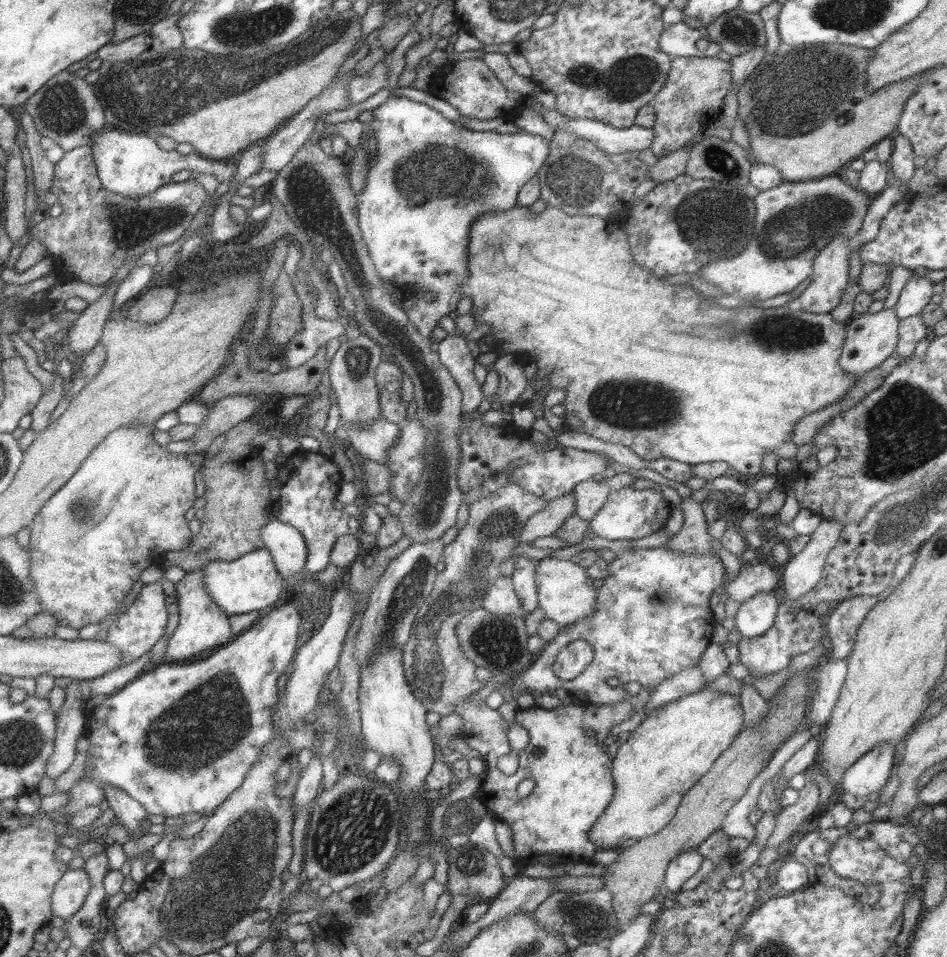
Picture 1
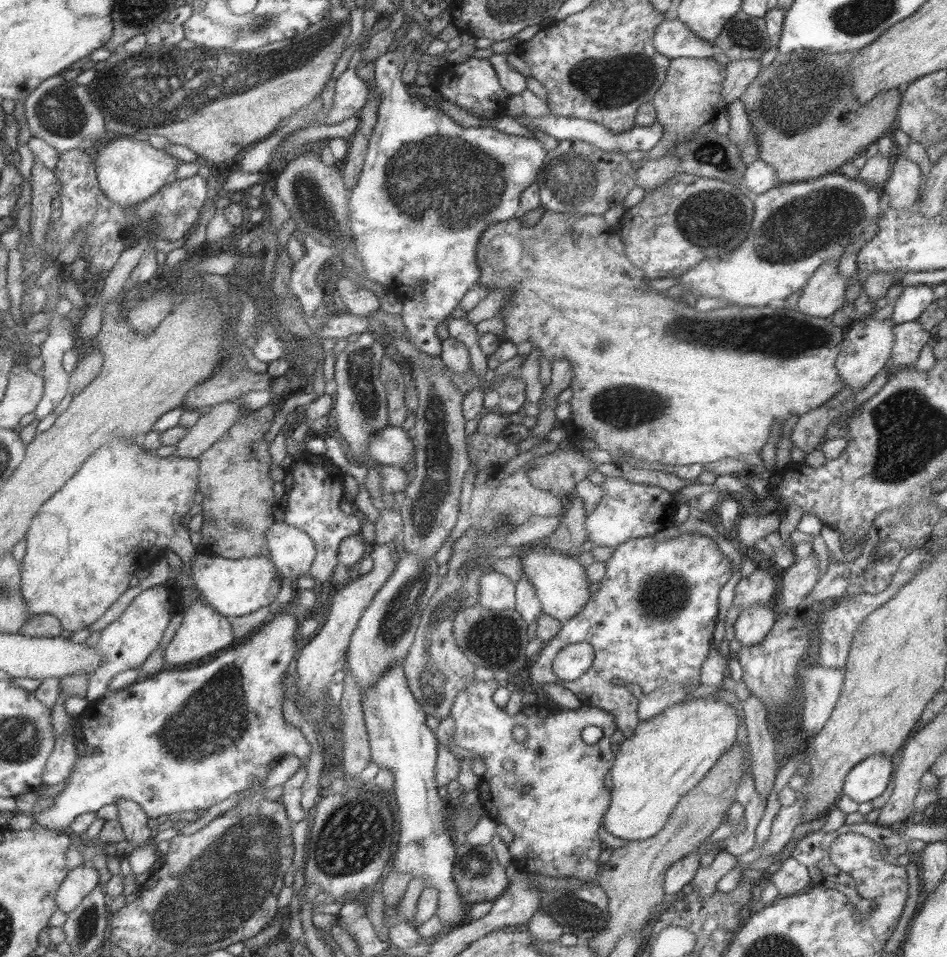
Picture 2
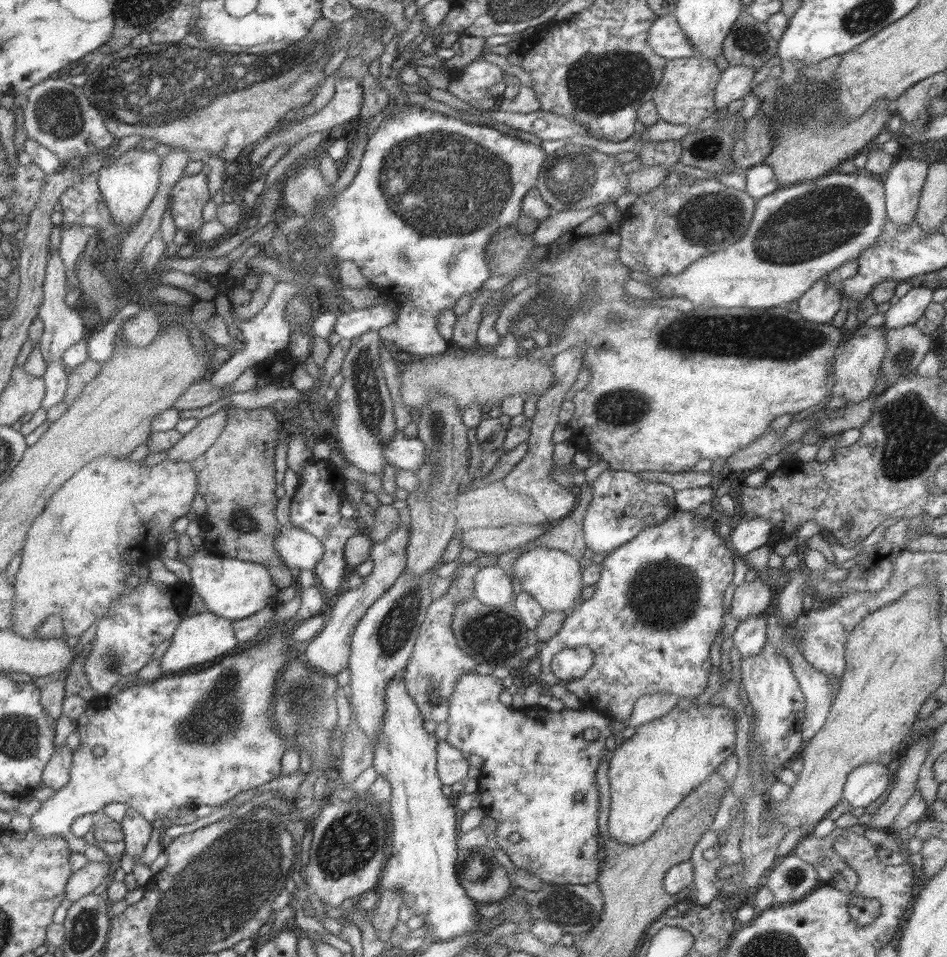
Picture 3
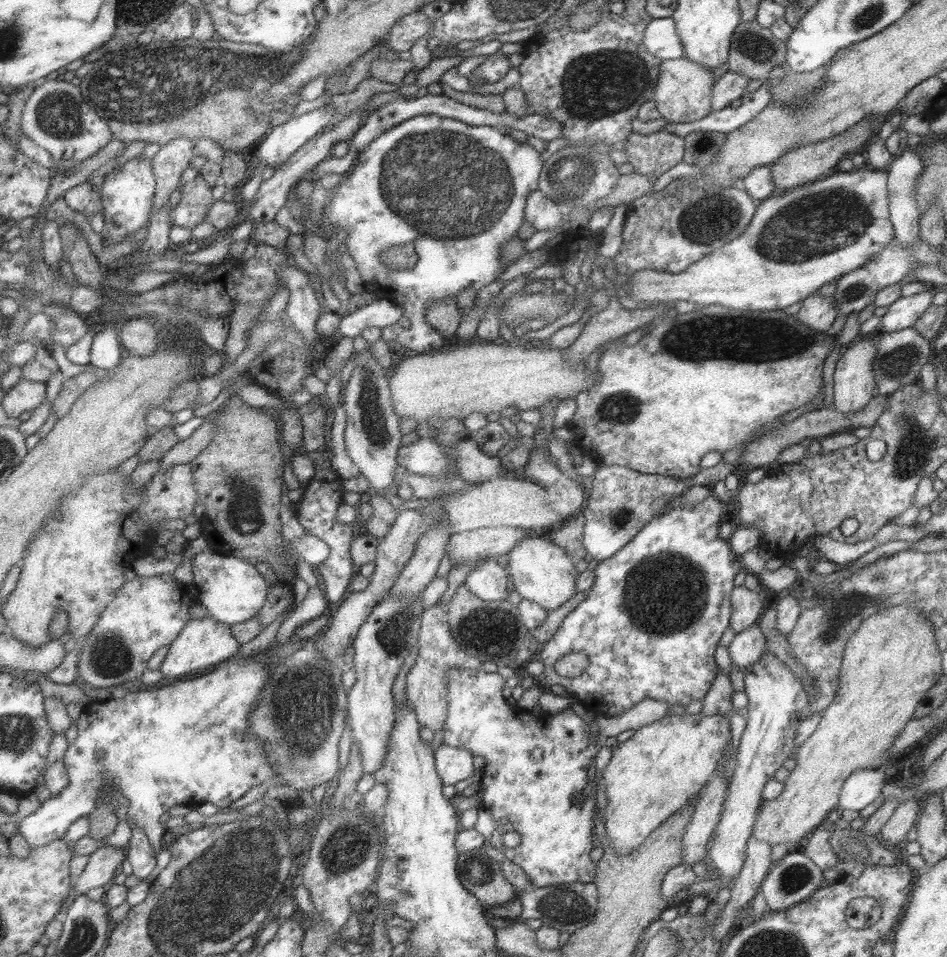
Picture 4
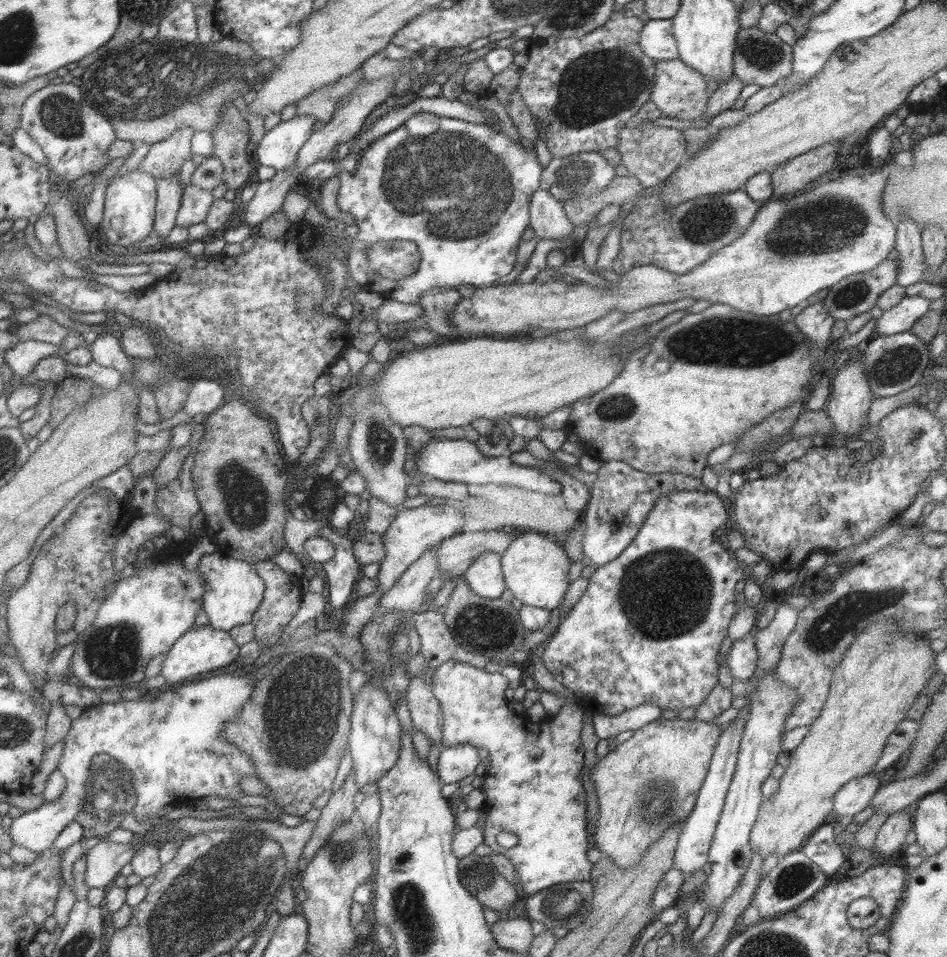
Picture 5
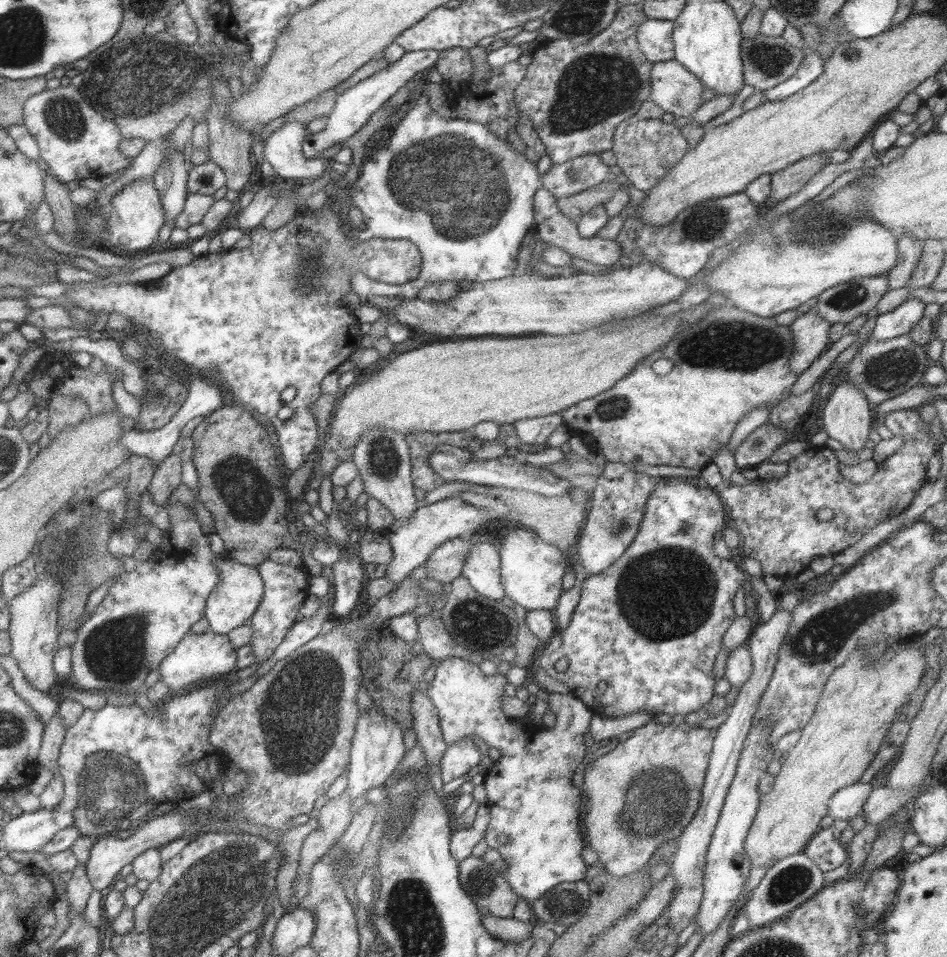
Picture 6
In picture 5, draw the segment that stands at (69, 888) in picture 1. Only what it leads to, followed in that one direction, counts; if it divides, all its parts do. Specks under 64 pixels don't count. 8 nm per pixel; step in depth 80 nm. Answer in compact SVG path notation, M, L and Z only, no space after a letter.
M106 840L99 841L85 855L86 870L83 883L90 888L104 888L119 874L135 854L133 842L113 844Z

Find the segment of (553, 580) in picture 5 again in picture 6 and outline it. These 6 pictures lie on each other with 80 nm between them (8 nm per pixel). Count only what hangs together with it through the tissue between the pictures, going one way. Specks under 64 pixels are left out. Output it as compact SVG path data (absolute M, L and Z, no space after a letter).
M511 528L511 532L500 538L498 553L500 554L500 581L506 596L513 603L526 610L554 610L561 592L561 578L565 574L565 557L556 546L541 540L533 531L523 528Z

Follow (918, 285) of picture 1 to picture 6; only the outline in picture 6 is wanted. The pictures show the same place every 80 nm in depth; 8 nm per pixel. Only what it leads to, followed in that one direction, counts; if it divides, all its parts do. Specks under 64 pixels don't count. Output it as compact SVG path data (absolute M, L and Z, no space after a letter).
M911 297L892 311L877 314L875 326L869 334L870 338L885 340L909 332L911 327L923 317L924 306L924 302Z

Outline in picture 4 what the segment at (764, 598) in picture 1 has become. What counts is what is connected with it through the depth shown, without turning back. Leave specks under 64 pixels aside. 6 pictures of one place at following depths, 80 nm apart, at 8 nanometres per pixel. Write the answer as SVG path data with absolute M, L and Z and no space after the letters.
M752 624L735 633L727 648L731 664L740 668L751 666L761 658L763 651L766 650L766 640L758 624Z

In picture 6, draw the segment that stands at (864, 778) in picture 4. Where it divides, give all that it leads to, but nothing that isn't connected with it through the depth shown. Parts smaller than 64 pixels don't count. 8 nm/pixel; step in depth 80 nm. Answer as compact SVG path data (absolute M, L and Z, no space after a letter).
M854 782L839 788L828 802L828 814L833 820L849 821L862 812L864 800L871 792L871 784Z

